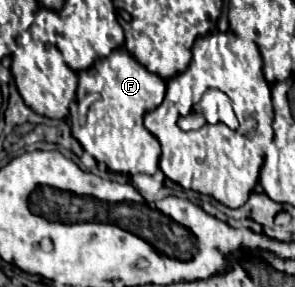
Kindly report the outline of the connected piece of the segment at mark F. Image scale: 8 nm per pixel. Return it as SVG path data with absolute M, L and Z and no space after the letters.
M117 48L111 52L111 56L97 60L91 68L79 72L79 86L77 94L85 92L99 92L101 100L97 100L89 112L87 112L87 124L83 126L73 125L71 127L72 135L83 146L83 149L97 162L103 162L109 170L135 176L135 174L155 174L159 170L159 156L161 156L161 144L159 140L143 126L143 116L147 110L153 110L159 106L159 102L164 99L167 89L167 82L153 72L147 72L127 50Z

